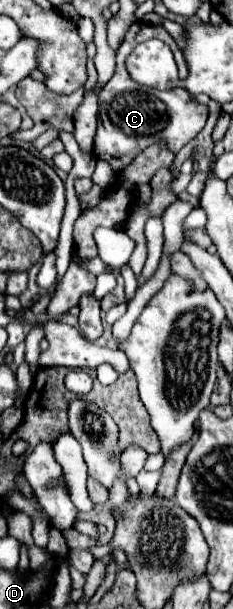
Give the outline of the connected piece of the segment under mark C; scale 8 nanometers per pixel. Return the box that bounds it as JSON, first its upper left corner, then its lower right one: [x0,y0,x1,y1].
[93,21,209,173]

